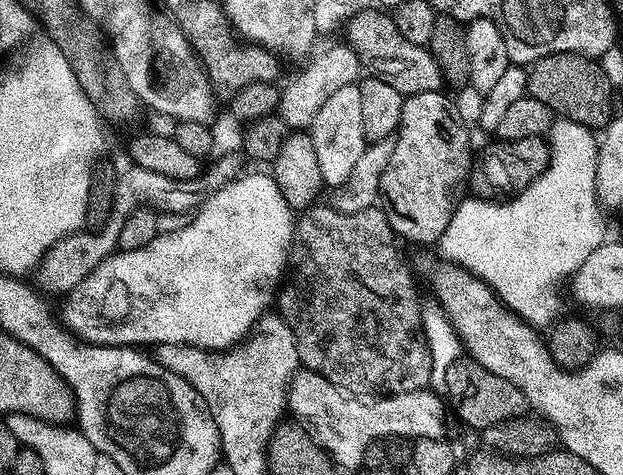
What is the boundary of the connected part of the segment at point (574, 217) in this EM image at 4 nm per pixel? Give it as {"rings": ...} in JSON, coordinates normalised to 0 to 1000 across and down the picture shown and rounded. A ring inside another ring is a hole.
{"rings":[[[907,248],[891,251],[880,280],[883,339],[873,358],[839,404],[817,425],[782,425],[774,417],[748,417],[737,429],[719,484],[713,484],[706,524],[721,549],[750,564],[769,581],[795,619],[846,682],[876,686],[891,672],[896,623],[889,604],[896,589],[920,583],[923,568],[970,509],[966,497],[968,440],[960,425],[957,392],[957,341],[961,288],[931,257]]]}

